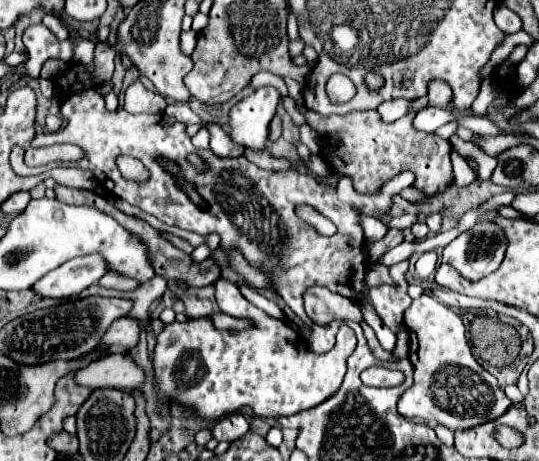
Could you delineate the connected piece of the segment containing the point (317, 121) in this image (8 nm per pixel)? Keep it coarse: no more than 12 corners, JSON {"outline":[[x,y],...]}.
{"outline":[[376,111],[306,123],[322,157],[362,193],[410,169],[434,195],[452,181],[450,145]]}

